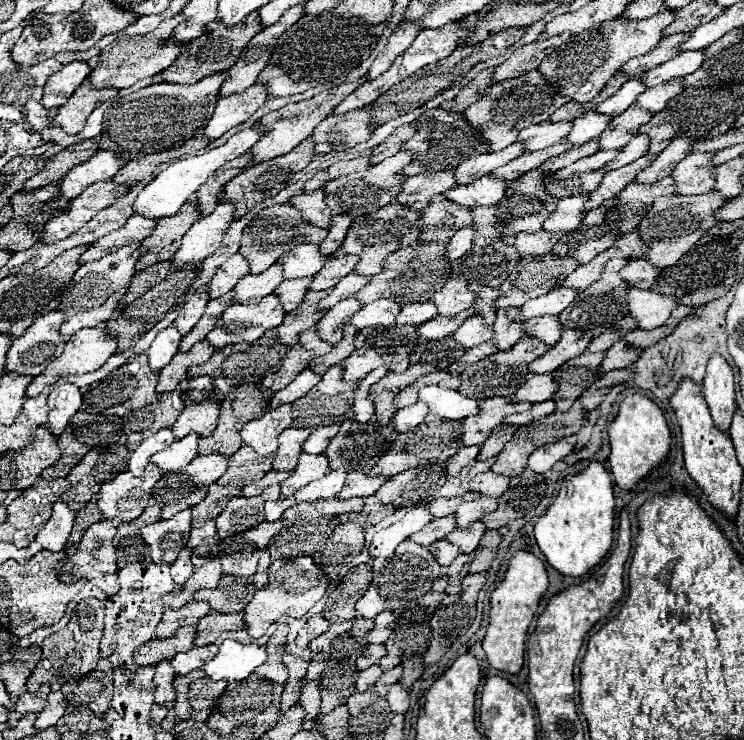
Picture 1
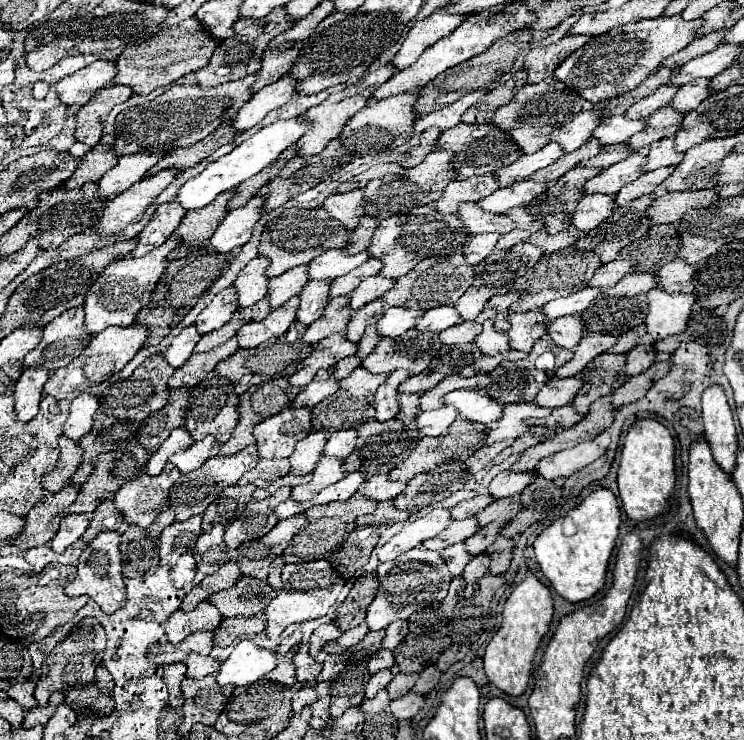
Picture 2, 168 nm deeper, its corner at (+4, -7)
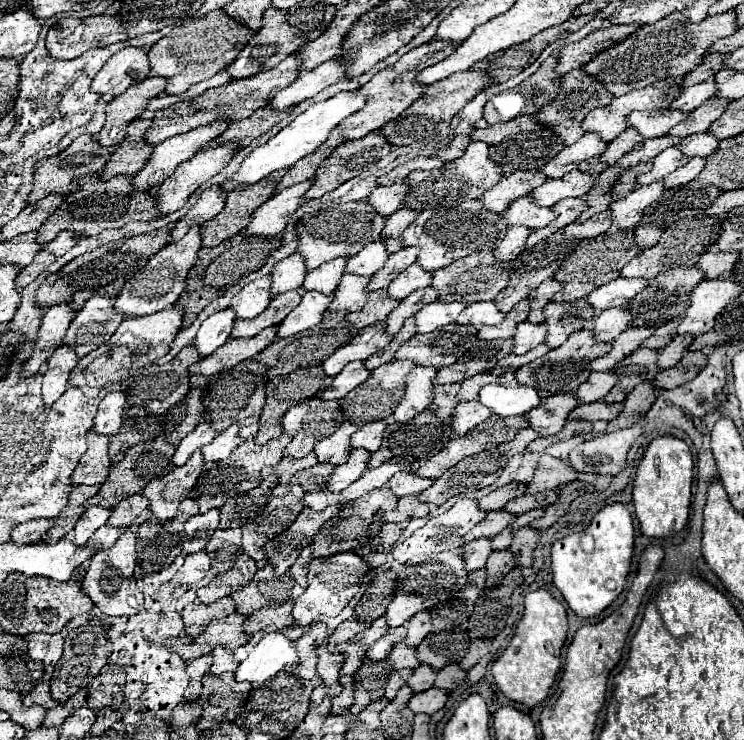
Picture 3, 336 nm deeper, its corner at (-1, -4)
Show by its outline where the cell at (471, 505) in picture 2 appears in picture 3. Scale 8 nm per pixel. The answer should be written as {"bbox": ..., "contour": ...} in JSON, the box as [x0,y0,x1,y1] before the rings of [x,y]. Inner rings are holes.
{"bbox":[479,483,527,511],"contour":[[[509,483],[509,485],[503,485],[499,489],[495,489],[493,493],[489,493],[487,497],[483,497],[479,501],[479,507],[485,509],[485,511],[497,511],[497,509],[503,509],[511,499],[523,495],[527,491],[527,485],[525,483]]]}

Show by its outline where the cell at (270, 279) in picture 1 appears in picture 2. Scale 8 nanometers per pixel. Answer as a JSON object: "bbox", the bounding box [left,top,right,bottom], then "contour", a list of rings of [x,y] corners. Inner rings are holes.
{"bbox":[264,266,308,308],"contour":[[[296,266],[292,270],[268,280],[268,296],[264,300],[268,300],[268,304],[272,304],[272,308],[278,308],[288,298],[296,296],[306,282],[308,282],[306,268],[304,266]]]}

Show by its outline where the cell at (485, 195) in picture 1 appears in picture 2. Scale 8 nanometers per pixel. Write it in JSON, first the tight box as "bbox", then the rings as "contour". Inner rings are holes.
{"bbox":[474,180,546,212],"contour":[[[522,180],[522,182],[514,182],[510,186],[498,188],[496,192],[492,192],[492,196],[486,196],[484,200],[476,200],[474,204],[486,212],[504,212],[508,208],[526,204],[530,200],[534,200],[538,194],[542,194],[546,188],[546,184],[542,182],[530,182],[530,180]]]}

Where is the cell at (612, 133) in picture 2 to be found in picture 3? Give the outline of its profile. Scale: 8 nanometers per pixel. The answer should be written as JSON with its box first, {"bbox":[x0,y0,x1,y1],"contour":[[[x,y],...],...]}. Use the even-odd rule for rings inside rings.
{"bbox":[627,111,689,137],"contour":[[[633,111],[627,121],[629,127],[635,127],[643,137],[663,137],[687,117],[689,113],[685,111]]]}

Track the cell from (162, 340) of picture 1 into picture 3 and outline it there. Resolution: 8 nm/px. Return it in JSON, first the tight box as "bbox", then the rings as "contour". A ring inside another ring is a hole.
{"bbox":[195,309,237,355],"contour":[[[233,309],[219,311],[219,313],[211,315],[209,319],[205,319],[199,333],[197,333],[197,339],[195,339],[195,345],[197,345],[199,353],[211,355],[221,345],[225,345],[225,341],[231,335],[231,329],[233,329],[235,321],[237,321],[237,315],[233,313]]]}

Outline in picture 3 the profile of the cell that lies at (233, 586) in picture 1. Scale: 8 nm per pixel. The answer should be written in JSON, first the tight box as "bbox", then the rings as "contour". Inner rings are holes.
{"bbox":[231,565,295,615],"contour":[[[265,565],[255,573],[255,579],[247,587],[235,591],[231,597],[237,603],[237,613],[251,615],[263,607],[287,601],[291,597],[293,585],[295,583],[287,573],[275,575],[273,567]]]}

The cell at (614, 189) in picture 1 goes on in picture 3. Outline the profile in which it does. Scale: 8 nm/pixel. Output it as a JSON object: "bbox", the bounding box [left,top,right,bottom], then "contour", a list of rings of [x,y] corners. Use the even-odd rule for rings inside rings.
{"bbox":[665,157,707,187],"contour":[[[693,157],[693,159],[689,161],[689,165],[683,165],[681,169],[669,173],[669,175],[665,177],[665,185],[667,185],[667,187],[679,187],[679,185],[685,185],[685,183],[693,181],[693,179],[701,173],[701,169],[705,167],[705,161],[707,161],[705,157]]]}

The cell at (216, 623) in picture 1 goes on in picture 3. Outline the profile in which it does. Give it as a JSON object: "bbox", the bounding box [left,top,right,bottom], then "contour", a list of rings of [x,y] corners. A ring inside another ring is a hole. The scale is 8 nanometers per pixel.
{"bbox":[245,599,293,633],"contour":[[[293,599],[291,601],[285,601],[277,607],[265,607],[257,613],[253,613],[247,621],[245,621],[245,631],[247,633],[255,633],[255,631],[261,631],[269,625],[277,625],[277,629],[283,629],[283,627],[289,627],[293,625],[293,617],[291,617],[291,609],[293,609]]]}

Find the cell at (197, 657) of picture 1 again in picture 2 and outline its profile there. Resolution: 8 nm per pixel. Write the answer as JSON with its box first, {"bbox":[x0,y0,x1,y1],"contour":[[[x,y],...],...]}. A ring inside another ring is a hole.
{"bbox":[186,654,222,678],"contour":[[[192,654],[188,656],[186,664],[186,678],[204,678],[208,674],[216,674],[220,670],[222,660],[214,658],[214,656],[198,656]]]}

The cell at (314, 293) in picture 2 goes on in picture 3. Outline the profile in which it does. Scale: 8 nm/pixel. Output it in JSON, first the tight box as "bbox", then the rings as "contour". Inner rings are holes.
{"bbox":[329,275,369,311],"contour":[[[345,275],[341,285],[335,291],[335,299],[329,305],[329,311],[359,311],[369,299],[369,277],[361,275]]]}

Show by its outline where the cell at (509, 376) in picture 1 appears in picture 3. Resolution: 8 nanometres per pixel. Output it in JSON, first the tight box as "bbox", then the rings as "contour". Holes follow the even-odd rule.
{"bbox":[517,329,611,397],"contour":[[[581,329],[577,333],[573,333],[565,345],[549,351],[545,357],[517,369],[517,381],[521,385],[529,385],[529,387],[535,387],[539,389],[539,393],[543,397],[549,397],[549,395],[557,395],[557,393],[575,393],[577,391],[577,385],[585,383],[589,379],[589,369],[585,369],[585,365],[589,365],[589,361],[597,359],[597,357],[603,357],[605,353],[609,353],[611,349],[611,343],[601,343],[601,341],[595,341],[593,337],[593,331],[589,329]]]}

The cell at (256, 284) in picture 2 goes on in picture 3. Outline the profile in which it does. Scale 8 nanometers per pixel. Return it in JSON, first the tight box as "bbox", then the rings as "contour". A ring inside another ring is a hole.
{"bbox":[271,253,307,295],"contour":[[[301,253],[287,257],[285,261],[277,263],[271,273],[273,295],[279,295],[279,293],[285,293],[291,289],[299,289],[303,285],[305,277],[307,277],[305,257],[301,257]]]}

